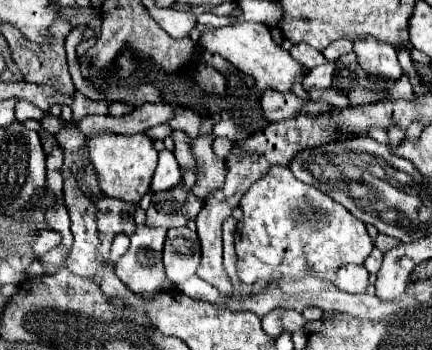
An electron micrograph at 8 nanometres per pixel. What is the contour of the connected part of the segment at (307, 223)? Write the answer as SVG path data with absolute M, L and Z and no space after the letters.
M272 165L268 173L258 179L240 199L244 217L236 225L234 243L238 255L238 279L242 283L256 283L258 279L272 281L288 275L318 275L324 279L334 279L336 271L346 263L364 263L374 249L374 241L366 231L366 225L358 221L348 209L332 201L322 191L298 181L286 165Z

